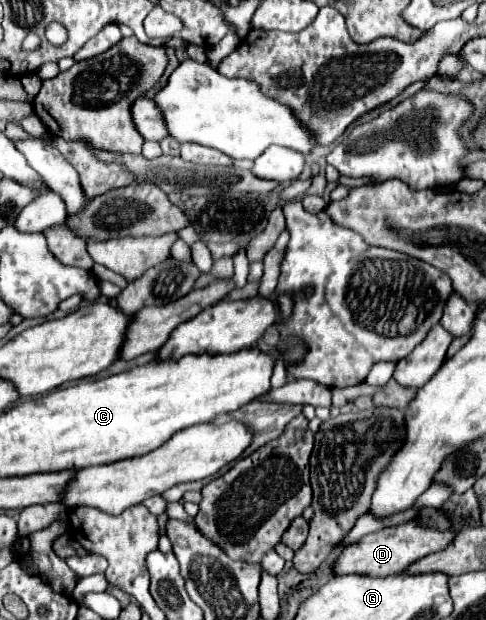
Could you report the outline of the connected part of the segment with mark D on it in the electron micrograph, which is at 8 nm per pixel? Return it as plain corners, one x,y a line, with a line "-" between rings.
415,520
399,524
399,526
389,526
379,532
363,536
359,542
343,548
343,552
337,556
337,560
331,566
331,572
337,576
343,574
363,574
371,578
385,578
393,574
401,574
409,564
415,560
443,550
451,540
455,538
455,528
451,530
435,530
435,528
425,528
419,526

